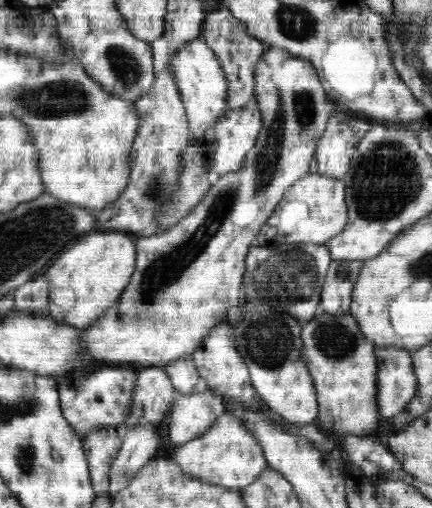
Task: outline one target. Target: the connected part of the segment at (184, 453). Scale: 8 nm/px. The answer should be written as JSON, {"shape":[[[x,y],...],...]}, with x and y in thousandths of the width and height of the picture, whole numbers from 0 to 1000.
{"shape":[[[528,811],[514,815],[468,858],[405,884],[394,902],[421,919],[426,935],[523,961],[574,957],[620,921],[604,876],[583,848],[563,827]]]}

